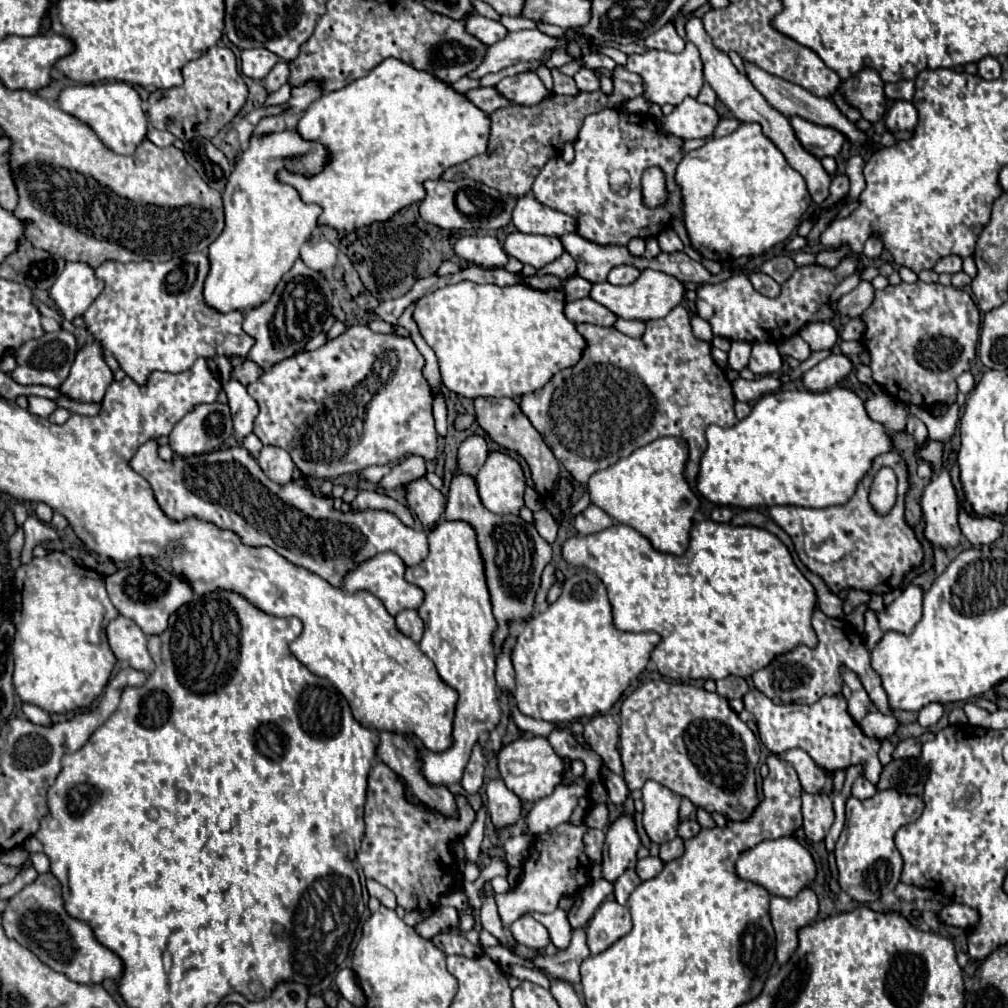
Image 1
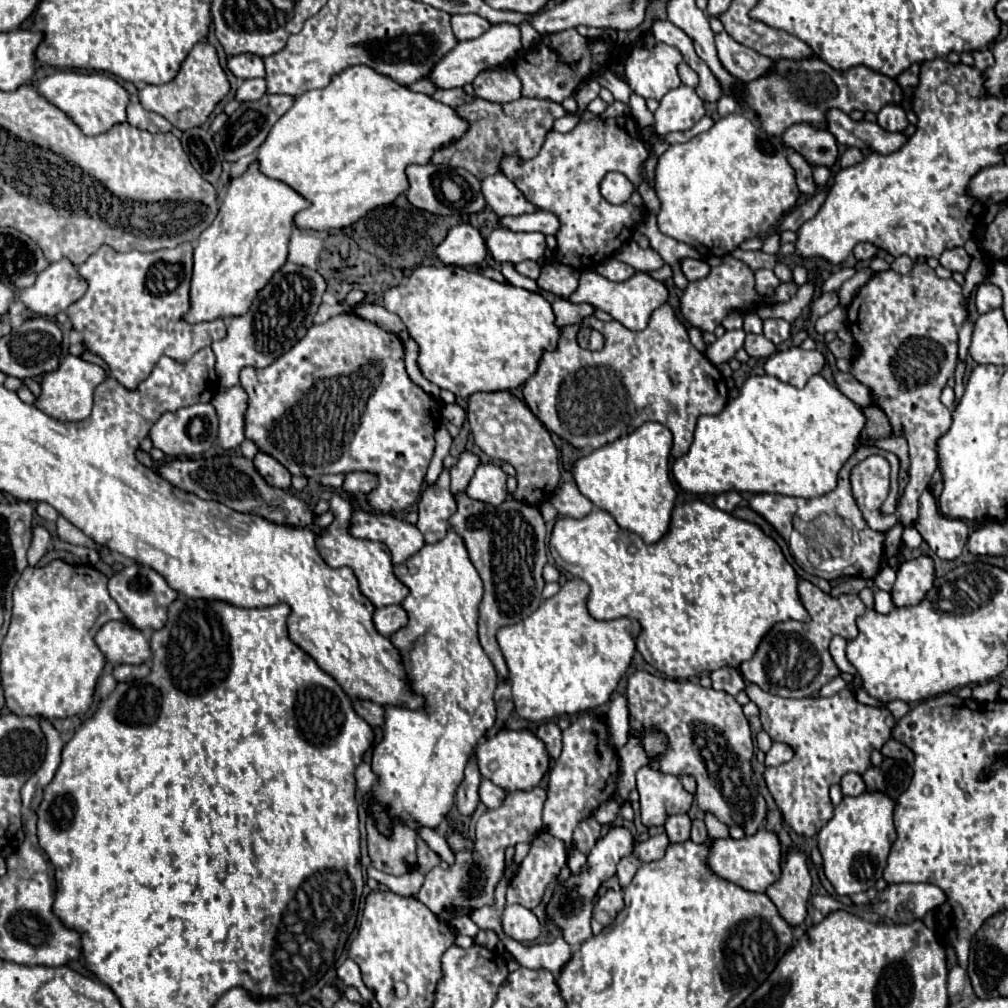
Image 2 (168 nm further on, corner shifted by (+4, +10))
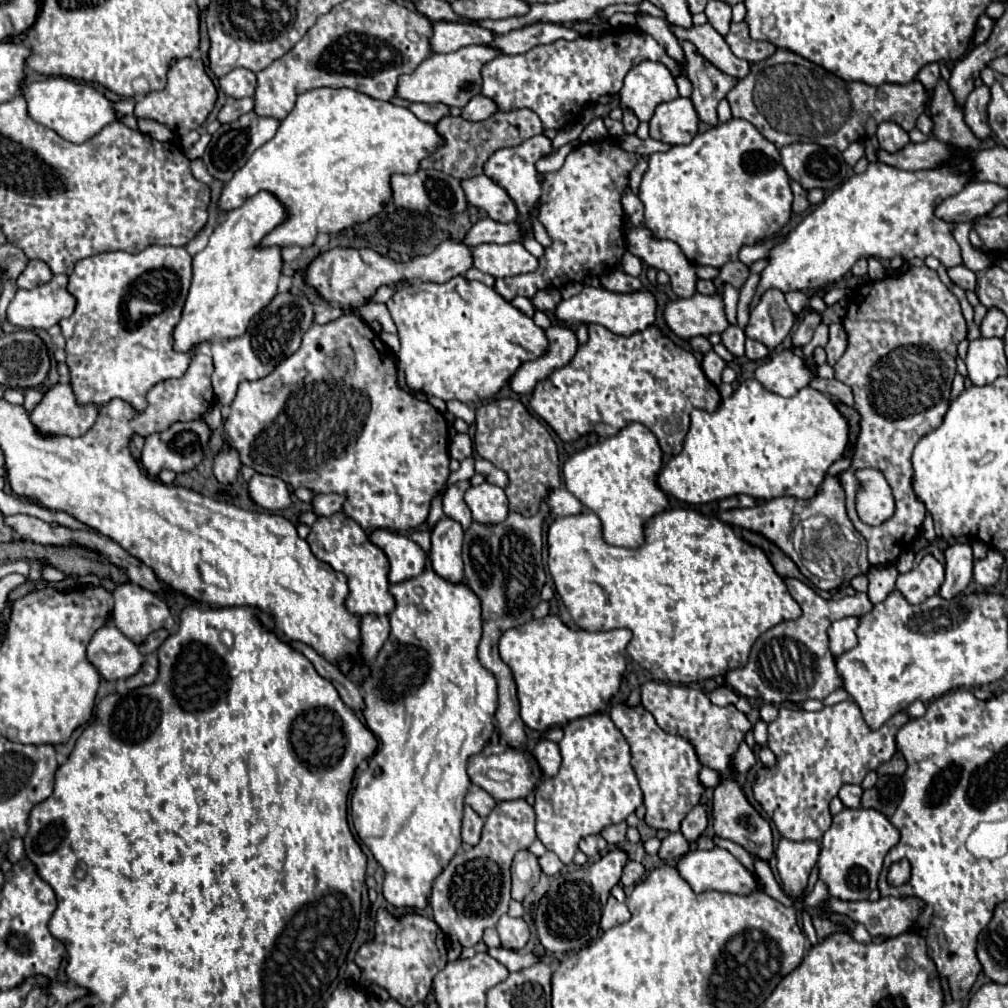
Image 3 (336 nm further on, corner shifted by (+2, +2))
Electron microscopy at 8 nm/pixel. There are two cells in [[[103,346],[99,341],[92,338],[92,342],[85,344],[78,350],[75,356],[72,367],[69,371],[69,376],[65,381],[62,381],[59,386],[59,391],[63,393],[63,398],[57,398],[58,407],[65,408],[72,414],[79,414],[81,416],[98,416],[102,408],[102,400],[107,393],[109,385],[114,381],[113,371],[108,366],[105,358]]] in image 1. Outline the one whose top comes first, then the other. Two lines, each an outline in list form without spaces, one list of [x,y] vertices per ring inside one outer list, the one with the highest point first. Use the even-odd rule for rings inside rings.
[[[93,338],[78,350],[69,376],[59,386],[64,397],[75,401],[102,402],[114,381],[113,371],[103,358],[104,353],[103,346]]]
[[[66,397],[57,398],[55,402],[57,402],[58,407],[65,408],[69,413],[87,417],[98,416],[102,408],[101,402],[75,401]]]

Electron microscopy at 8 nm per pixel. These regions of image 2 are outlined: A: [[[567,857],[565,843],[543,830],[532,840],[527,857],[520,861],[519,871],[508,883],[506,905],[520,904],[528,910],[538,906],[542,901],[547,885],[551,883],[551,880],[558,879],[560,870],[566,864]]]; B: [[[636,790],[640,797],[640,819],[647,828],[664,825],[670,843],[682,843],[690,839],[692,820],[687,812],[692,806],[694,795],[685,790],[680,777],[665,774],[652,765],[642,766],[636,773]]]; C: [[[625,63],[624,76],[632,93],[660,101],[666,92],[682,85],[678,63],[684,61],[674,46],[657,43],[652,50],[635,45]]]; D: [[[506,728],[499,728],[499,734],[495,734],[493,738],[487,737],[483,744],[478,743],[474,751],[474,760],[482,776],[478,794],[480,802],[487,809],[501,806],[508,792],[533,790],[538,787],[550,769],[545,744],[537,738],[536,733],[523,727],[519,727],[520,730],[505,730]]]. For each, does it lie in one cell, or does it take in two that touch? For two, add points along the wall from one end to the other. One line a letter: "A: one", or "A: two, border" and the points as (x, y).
A: one
B: two, border (686, 813), (672, 813), (664, 821), (664, 824)
C: one
D: two, border (482, 778), (484, 777), (492, 781), (505, 793)

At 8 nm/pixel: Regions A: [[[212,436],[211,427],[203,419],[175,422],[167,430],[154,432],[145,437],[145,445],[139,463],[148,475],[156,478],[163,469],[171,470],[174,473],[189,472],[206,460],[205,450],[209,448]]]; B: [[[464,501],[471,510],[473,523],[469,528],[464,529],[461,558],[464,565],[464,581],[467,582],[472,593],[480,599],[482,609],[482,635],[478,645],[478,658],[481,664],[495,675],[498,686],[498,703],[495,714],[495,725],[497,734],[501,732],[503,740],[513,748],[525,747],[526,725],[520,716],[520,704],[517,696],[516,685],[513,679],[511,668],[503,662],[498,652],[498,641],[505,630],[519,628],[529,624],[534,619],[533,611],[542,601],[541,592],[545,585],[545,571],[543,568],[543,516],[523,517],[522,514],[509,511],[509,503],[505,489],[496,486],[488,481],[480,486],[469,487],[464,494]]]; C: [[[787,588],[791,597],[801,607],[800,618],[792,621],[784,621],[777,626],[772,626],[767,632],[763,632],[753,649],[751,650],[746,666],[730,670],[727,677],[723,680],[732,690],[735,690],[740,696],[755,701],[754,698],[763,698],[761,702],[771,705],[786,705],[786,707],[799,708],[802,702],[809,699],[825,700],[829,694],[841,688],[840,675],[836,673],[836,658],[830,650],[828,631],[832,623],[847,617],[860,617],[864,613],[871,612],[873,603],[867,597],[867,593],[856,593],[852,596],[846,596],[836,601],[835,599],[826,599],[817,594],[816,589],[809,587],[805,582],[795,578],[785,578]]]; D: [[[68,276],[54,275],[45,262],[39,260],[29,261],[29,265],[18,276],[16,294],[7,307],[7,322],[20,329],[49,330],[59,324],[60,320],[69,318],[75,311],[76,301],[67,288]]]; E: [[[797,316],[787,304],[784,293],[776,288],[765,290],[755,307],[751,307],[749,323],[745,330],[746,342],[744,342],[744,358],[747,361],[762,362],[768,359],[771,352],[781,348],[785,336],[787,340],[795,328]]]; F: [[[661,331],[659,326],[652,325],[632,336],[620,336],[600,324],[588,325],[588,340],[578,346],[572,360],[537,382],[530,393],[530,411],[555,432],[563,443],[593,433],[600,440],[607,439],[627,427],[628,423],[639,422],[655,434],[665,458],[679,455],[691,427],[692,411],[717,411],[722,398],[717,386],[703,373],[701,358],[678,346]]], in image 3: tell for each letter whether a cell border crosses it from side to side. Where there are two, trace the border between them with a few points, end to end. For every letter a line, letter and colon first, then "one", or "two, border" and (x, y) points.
A: one
B: two, border (510, 511), (501, 522), (488, 524), (474, 521)
C: one
D: two, border (53, 274), (41, 285), (31, 289), (18, 289)
E: two, border (746, 339), (751, 337), (760, 341), (771, 351)
F: one

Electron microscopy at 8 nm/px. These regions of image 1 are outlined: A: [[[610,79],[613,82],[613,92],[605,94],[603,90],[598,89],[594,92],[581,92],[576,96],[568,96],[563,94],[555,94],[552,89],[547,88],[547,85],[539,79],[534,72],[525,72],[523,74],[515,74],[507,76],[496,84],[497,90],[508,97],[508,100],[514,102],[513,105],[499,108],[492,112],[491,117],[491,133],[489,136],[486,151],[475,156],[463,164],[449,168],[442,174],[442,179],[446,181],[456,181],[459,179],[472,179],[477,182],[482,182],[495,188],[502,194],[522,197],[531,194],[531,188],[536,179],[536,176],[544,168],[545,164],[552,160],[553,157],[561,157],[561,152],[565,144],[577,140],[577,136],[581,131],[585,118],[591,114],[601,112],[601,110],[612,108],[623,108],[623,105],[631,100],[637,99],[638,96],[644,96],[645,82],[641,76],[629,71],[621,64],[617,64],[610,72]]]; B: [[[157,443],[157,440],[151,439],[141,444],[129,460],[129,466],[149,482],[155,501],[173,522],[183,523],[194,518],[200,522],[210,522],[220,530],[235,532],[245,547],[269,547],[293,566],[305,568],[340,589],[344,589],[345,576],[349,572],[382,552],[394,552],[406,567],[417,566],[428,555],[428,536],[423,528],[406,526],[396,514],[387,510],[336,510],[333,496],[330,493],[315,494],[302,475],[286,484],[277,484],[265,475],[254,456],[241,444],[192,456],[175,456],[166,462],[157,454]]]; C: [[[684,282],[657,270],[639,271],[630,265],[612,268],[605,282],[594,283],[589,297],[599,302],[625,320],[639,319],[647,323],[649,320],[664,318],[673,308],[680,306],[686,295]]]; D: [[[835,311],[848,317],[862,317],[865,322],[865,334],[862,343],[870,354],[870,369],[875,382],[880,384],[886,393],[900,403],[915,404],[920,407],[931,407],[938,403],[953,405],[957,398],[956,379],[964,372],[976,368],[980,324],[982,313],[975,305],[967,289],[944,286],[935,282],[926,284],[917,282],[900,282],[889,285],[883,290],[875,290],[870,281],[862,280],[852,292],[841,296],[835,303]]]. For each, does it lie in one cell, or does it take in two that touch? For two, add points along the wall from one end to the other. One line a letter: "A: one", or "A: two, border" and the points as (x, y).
A: two, border (553, 93), (533, 105), (514, 103)
B: one
C: two, border (640, 271), (630, 283), (625, 285), (606, 281)
D: two, border (876, 290), (872, 302), (862, 312), (862, 316)

